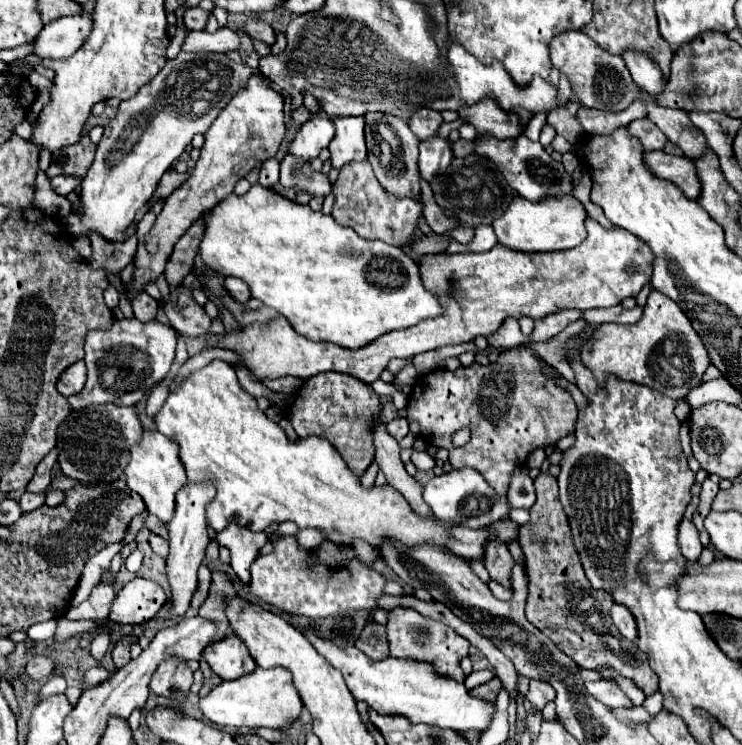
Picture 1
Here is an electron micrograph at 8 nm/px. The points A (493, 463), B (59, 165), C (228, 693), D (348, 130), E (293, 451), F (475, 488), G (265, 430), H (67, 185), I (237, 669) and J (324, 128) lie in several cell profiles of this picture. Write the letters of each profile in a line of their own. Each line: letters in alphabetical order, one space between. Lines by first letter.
A
B
C
D
E G
F
H
I
J

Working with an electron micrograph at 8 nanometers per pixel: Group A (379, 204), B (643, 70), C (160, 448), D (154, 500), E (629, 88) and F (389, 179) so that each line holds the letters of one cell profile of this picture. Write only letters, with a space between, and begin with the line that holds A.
A
B
C D
E
F

